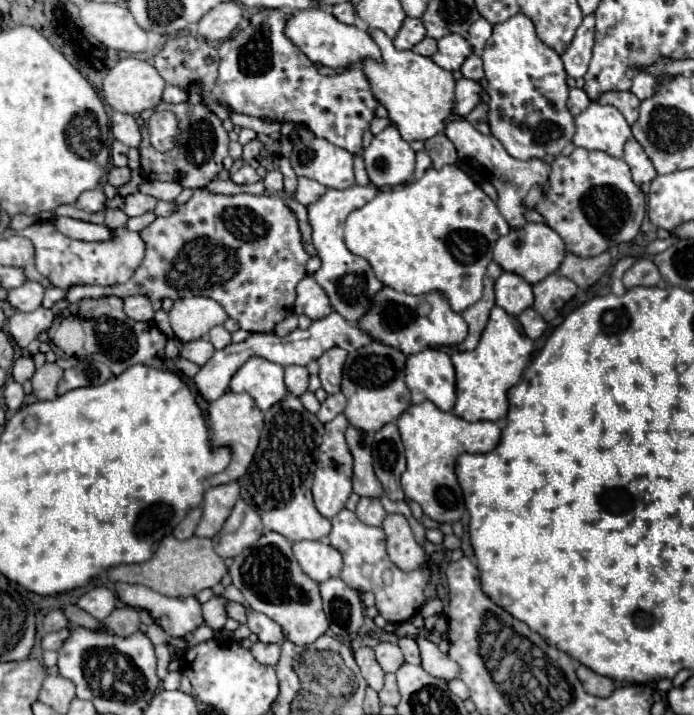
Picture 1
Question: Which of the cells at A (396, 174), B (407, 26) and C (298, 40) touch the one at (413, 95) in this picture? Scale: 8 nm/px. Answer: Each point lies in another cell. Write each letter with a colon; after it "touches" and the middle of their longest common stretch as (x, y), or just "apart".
A: touches (399, 134)
B: touches (399, 48)
C: touches (377, 45)

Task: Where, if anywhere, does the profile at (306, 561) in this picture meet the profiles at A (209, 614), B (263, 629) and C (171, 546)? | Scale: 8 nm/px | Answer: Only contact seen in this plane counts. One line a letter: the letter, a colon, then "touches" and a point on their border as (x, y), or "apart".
A: apart
B: apart
C: apart

